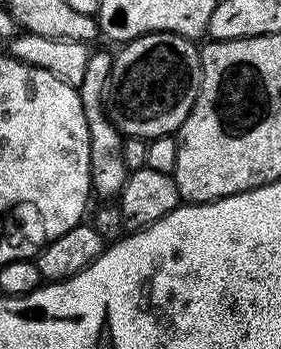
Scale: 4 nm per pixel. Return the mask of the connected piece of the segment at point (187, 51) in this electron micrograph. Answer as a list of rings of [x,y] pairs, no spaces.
[[[145,33],[142,37],[125,42],[119,49],[122,50],[114,53],[108,100],[105,102],[110,122],[126,137],[153,139],[177,134],[184,119],[188,119],[200,91],[202,54],[199,46],[191,38],[181,37],[179,33]]]

